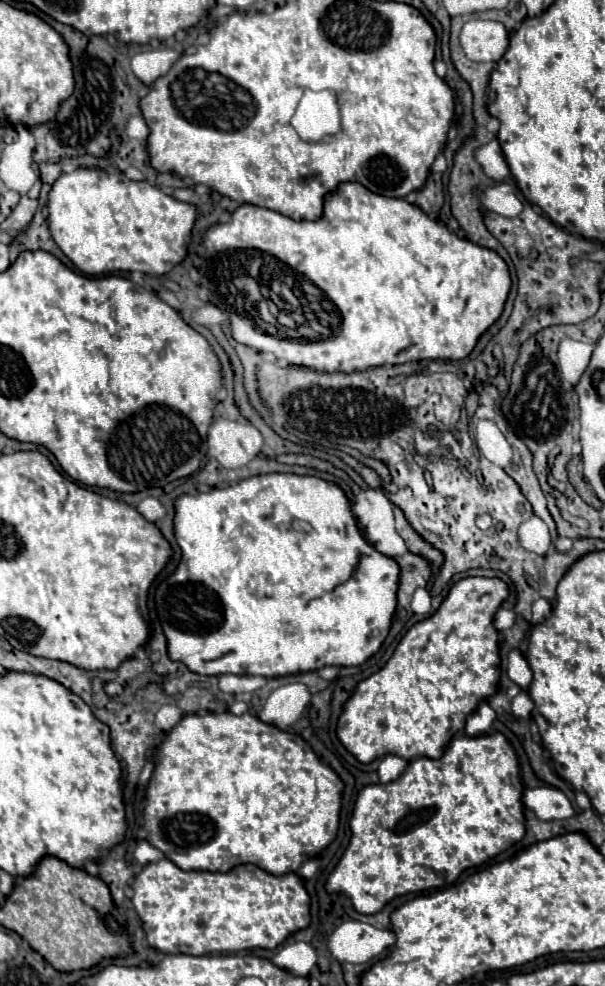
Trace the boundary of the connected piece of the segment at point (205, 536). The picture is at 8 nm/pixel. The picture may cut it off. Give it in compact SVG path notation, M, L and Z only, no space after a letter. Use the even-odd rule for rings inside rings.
M269 473L269 475L257 475L239 481L237 485L223 487L223 489L211 489L207 493L199 495L181 495L175 501L175 537L183 551L183 559L177 567L177 571L165 579L157 587L157 615L161 619L163 631L167 635L169 643L169 655L175 661L183 661L191 671L199 675L223 675L223 673L235 673L235 675L261 675L261 677L281 677L281 675L293 675L293 673L305 673L315 671L321 667L353 667L365 663L371 655L379 651L385 637L389 635L395 605L397 605L397 591L399 591L399 565L395 559L379 553L367 537L361 533L361 527L357 523L355 513L351 511L351 503L345 495L345 491L325 479L309 477L309 475L293 475L293 473ZM293 521L307 521L309 531L295 531ZM213 663L213 673L209 673L207 665Z

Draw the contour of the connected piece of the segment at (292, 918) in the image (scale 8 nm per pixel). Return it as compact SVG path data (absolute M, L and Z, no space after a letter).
M171 859L145 865L133 883L133 905L143 923L147 943L163 953L183 955L211 955L211 953L237 953L243 949L275 949L289 935L309 927L311 899L297 873L275 877L255 865L239 865L229 873L209 871L183 871Z

